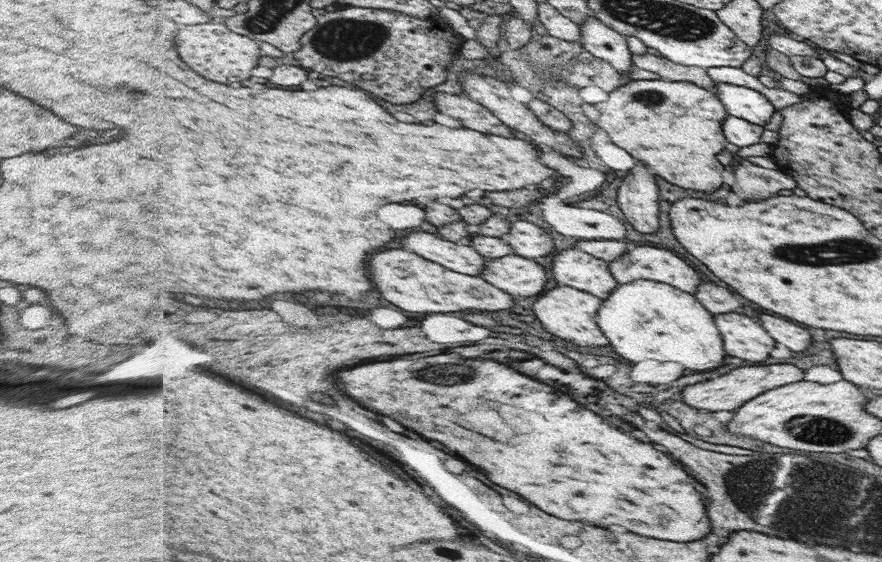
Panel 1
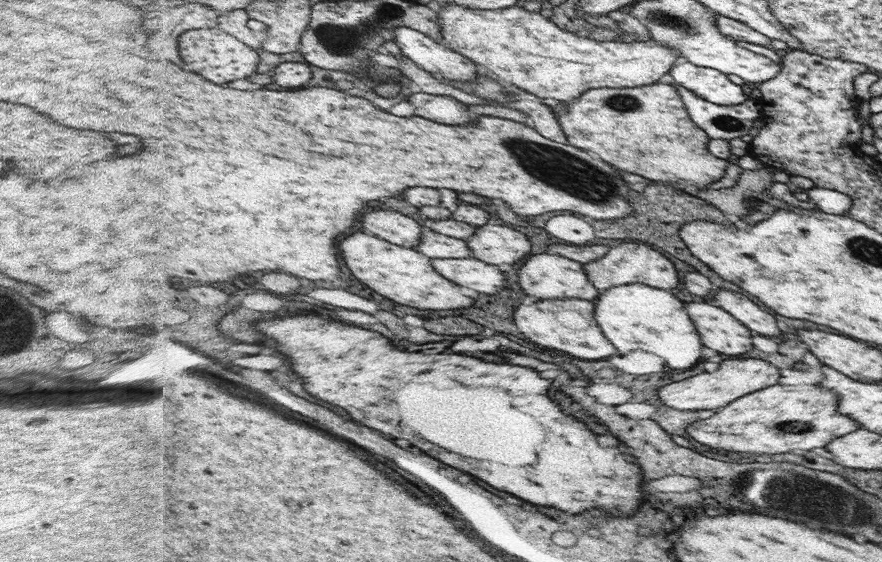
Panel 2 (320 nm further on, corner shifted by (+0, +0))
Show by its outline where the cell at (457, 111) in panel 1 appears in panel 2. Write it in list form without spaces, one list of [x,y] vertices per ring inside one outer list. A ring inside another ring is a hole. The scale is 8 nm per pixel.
[[[412,93],[407,100],[418,116],[438,120],[440,124],[466,124],[474,120],[466,104],[447,95]]]

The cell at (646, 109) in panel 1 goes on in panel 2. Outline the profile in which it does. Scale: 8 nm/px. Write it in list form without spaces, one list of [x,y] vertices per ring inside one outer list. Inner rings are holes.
[[[658,82],[636,88],[593,88],[580,95],[577,99],[569,101],[567,103],[567,111],[564,113],[564,116],[558,116],[556,114],[556,119],[560,123],[561,130],[564,131],[570,145],[574,145],[576,148],[588,151],[594,156],[598,156],[600,159],[613,165],[617,169],[632,172],[632,174],[639,174],[644,178],[652,179],[662,184],[674,184],[674,182],[677,182],[696,186],[696,188],[699,189],[704,189],[707,184],[721,183],[722,178],[725,176],[725,170],[731,165],[728,159],[724,160],[717,158],[708,152],[707,144],[710,139],[709,135],[705,132],[705,129],[702,129],[693,121],[693,118],[690,118],[684,99],[682,99],[680,91],[678,91],[676,85]]]

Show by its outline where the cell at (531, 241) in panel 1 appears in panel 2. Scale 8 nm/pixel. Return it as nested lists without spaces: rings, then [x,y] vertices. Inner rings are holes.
[[[486,223],[477,227],[468,240],[473,256],[486,264],[512,264],[524,258],[532,246],[522,232],[512,230],[509,225]]]

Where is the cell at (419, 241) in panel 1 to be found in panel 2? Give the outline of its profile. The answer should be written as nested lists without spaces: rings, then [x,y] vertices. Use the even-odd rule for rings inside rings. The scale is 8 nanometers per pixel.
[[[394,210],[368,212],[362,218],[362,228],[366,234],[374,234],[406,248],[415,248],[422,236],[422,225],[418,220]]]

